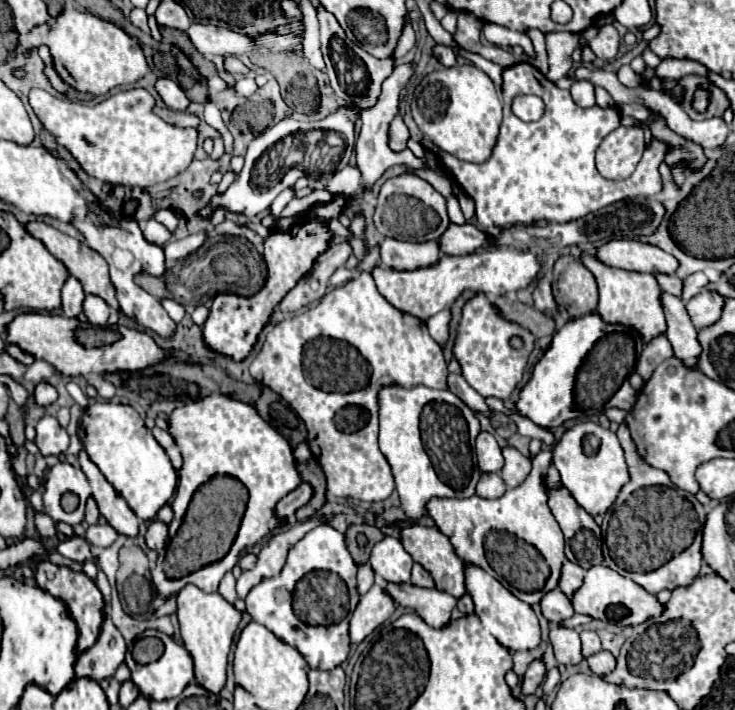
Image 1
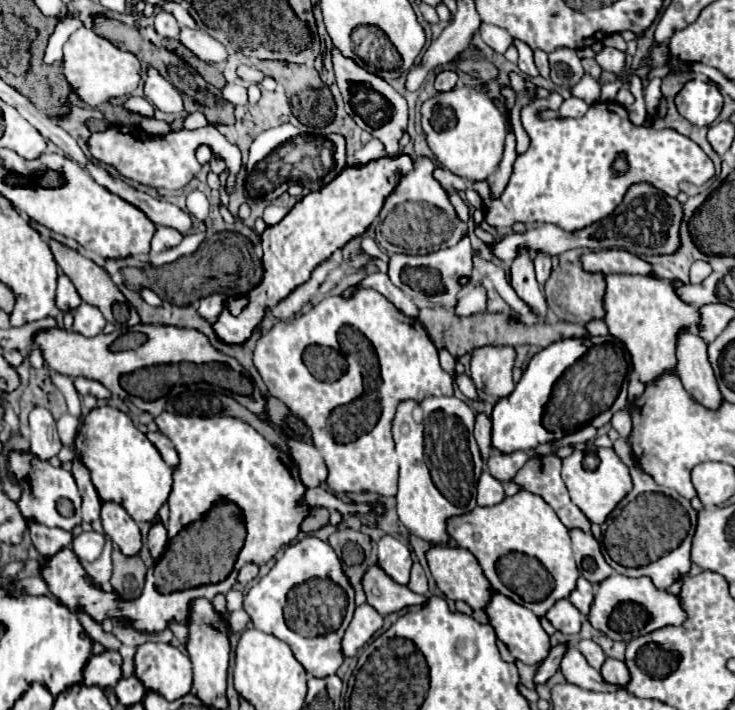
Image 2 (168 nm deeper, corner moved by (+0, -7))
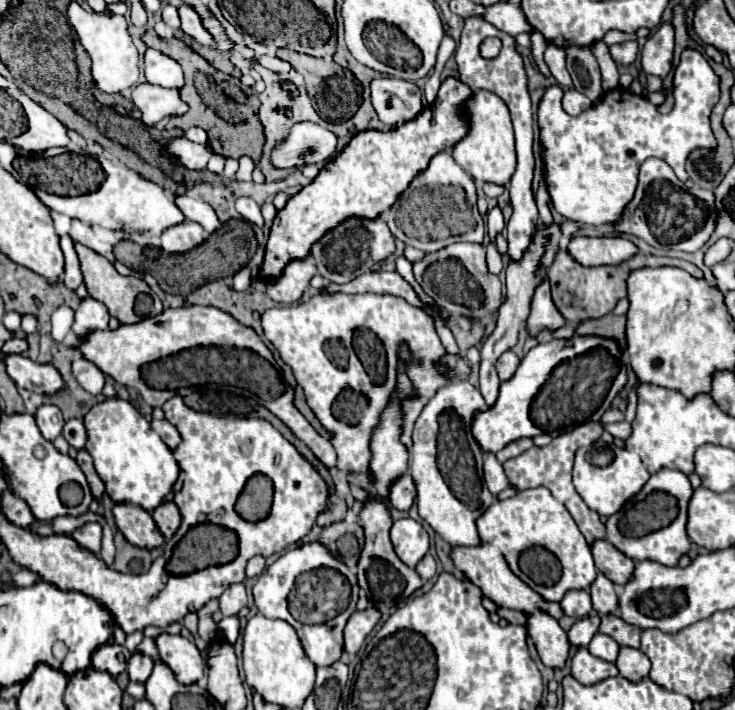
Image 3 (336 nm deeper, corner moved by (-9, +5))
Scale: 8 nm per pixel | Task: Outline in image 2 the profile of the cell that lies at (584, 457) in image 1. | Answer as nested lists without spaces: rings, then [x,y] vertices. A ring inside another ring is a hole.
[[[601,448],[601,458],[595,456],[597,462],[593,462],[593,466],[587,466],[587,456],[589,454],[593,456],[593,452],[575,450],[569,458],[563,460],[563,472],[561,472],[561,476],[565,480],[565,486],[569,490],[569,496],[571,496],[573,504],[593,524],[603,524],[607,520],[607,516],[613,512],[613,508],[631,492],[633,482],[631,482],[629,468],[619,460],[619,456],[615,454],[613,448]]]

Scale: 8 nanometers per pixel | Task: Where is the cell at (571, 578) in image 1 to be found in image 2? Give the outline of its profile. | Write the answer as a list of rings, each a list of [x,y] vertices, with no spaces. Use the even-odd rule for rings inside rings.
[[[579,576],[579,582],[577,582],[577,588],[571,592],[569,600],[577,606],[577,610],[587,616],[587,612],[591,610],[591,604],[593,604],[593,596],[595,596],[595,590],[591,586],[591,582],[587,582],[583,576]]]

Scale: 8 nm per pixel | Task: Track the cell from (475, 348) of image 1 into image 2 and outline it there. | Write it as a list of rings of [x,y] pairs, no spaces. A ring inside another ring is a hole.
[[[485,346],[473,350],[471,358],[471,378],[477,388],[485,394],[503,398],[515,388],[513,382],[513,362],[515,350],[511,346]]]

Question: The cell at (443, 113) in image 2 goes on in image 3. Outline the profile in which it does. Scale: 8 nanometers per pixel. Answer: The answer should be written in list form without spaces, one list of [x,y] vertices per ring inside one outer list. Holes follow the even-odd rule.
[[[476,90],[464,102],[464,116],[468,122],[466,136],[452,146],[454,160],[476,180],[508,184],[516,170],[516,152],[514,152],[514,132],[508,116],[508,106],[494,92]]]

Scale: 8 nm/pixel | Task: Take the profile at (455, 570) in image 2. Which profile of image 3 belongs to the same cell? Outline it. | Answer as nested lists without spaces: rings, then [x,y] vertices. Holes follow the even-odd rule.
[[[480,544],[480,546],[456,546],[452,548],[452,562],[454,566],[464,574],[466,580],[470,580],[474,586],[478,586],[482,590],[482,594],[486,598],[490,598],[494,604],[498,606],[506,606],[506,608],[512,608],[512,610],[520,610],[524,614],[530,614],[534,612],[538,606],[542,606],[550,616],[554,618],[562,618],[562,608],[560,604],[552,604],[552,602],[544,602],[540,600],[540,596],[536,596],[536,592],[532,592],[532,588],[528,588],[520,578],[516,578],[504,556],[492,546],[492,544]]]

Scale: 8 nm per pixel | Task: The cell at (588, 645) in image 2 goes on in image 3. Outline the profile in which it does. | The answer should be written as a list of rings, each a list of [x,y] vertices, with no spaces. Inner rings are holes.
[[[596,632],[594,638],[592,638],[590,644],[588,644],[588,650],[590,650],[594,656],[606,660],[606,662],[614,662],[620,646],[618,646],[610,636],[606,636],[606,634],[602,634],[602,632]]]

